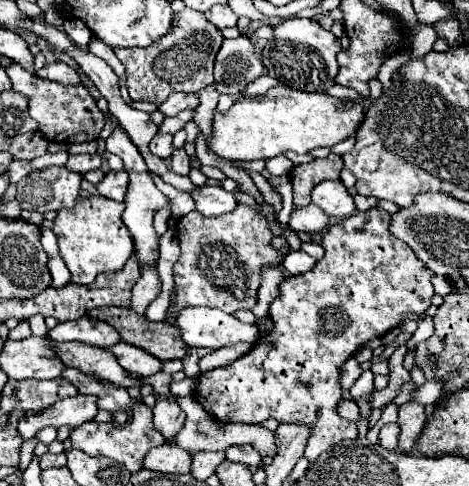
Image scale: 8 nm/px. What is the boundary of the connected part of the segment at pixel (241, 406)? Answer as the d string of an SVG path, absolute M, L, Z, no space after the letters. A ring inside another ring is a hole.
M371 208L367 212L357 212L349 218L343 218L339 224L333 224L325 232L321 242L325 256L315 264L315 268L283 280L281 296L275 298L269 308L273 330L263 334L253 350L237 358L233 364L199 374L193 398L201 402L203 410L211 418L221 422L247 424L261 424L269 418L279 422L311 424L313 434L305 448L309 466L321 452L329 450L329 446L335 446L345 438L357 438L357 424L337 414L337 406L343 400L343 388L339 382L341 366L369 340L381 338L389 330L397 328L403 320L403 314L425 312L431 306L433 296L433 272L417 260L405 242L393 238L389 232L389 220L391 214L379 208Z

